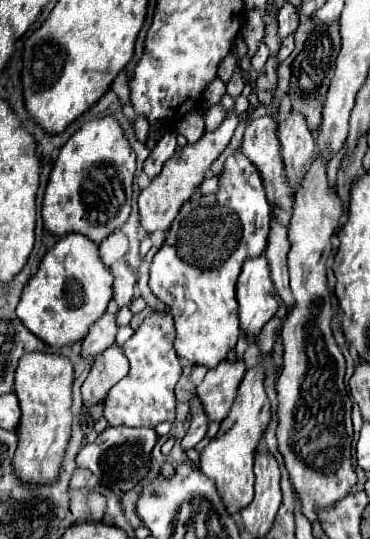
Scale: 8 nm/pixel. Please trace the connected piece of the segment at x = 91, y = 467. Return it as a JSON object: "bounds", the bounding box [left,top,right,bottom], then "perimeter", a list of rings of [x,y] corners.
{"bounds":[76,427,158,491],"perimeter":[[[106,427],[106,431],[102,431],[92,445],[86,445],[78,453],[76,463],[80,469],[92,471],[94,477],[98,477],[98,481],[112,491],[130,491],[148,473],[150,451],[156,445],[156,439],[158,435],[152,427]]]}

